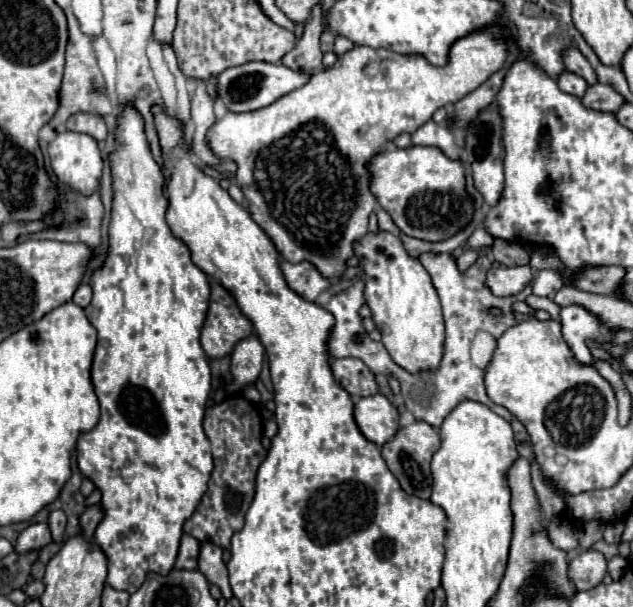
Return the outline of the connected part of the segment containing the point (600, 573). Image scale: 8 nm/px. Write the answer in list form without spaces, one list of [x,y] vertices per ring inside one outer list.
[[[584,550],[570,560],[570,580],[576,590],[592,590],[608,574],[608,560],[596,550]]]

